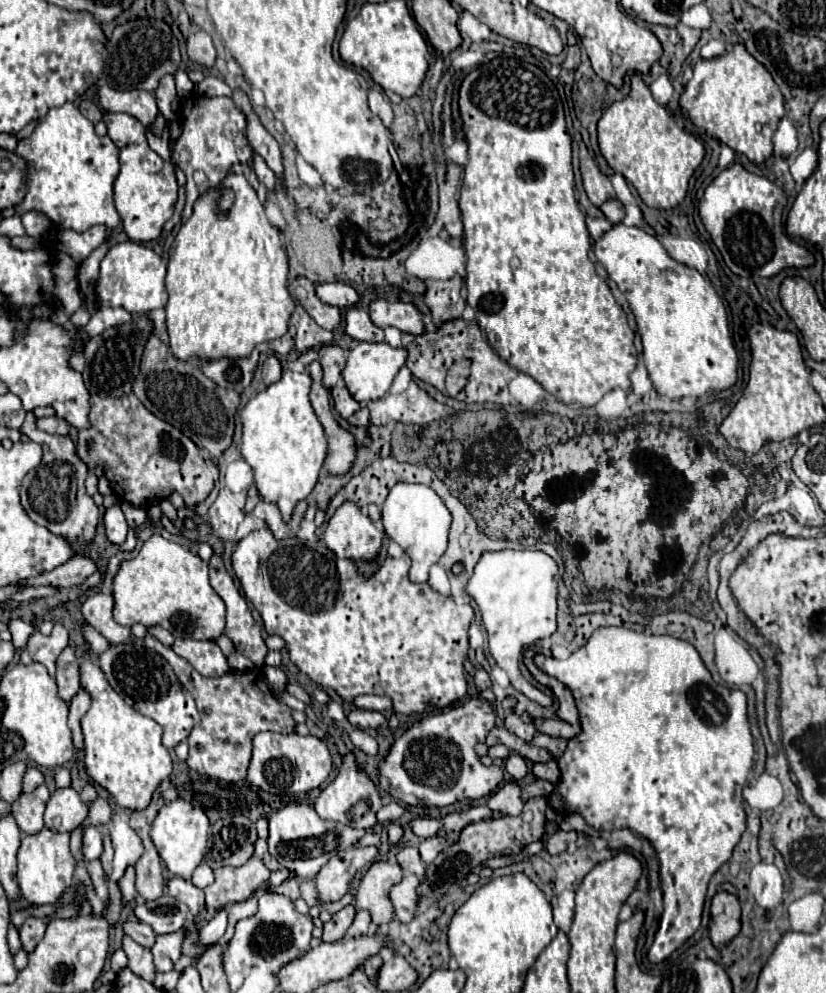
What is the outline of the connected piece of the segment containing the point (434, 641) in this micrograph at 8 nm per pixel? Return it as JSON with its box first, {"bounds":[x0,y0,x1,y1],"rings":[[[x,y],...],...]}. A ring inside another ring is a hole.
{"bounds":[233,526,473,714],"rings":[[[267,526],[253,530],[251,534],[247,534],[243,540],[237,542],[235,550],[233,550],[233,572],[241,582],[241,588],[245,592],[245,598],[255,606],[255,610],[261,614],[263,624],[267,634],[275,634],[281,636],[285,640],[285,646],[289,650],[289,658],[291,662],[305,672],[313,682],[325,686],[325,688],[333,688],[343,700],[351,702],[355,696],[359,694],[377,694],[377,696],[389,696],[393,700],[393,710],[399,714],[413,714],[413,712],[423,712],[429,702],[433,706],[449,706],[455,700],[463,698],[467,692],[467,680],[465,680],[465,672],[463,672],[463,662],[469,650],[469,640],[467,640],[467,630],[469,630],[469,622],[473,620],[473,608],[467,606],[457,606],[453,602],[451,596],[441,596],[437,592],[433,592],[433,588],[429,584],[413,584],[409,580],[409,558],[403,554],[401,558],[387,558],[381,568],[375,572],[375,576],[371,576],[369,580],[365,576],[361,576],[355,568],[353,560],[339,560],[321,540],[299,540],[299,538],[287,538],[287,540],[275,540],[271,530]]]}

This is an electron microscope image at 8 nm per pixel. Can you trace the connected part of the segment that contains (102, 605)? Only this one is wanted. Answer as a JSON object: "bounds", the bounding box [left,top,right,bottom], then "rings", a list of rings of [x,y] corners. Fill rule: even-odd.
{"bounds":[83,594,131,644],"rings":[[[91,594],[83,604],[85,620],[111,644],[121,644],[131,636],[131,628],[125,628],[113,620],[113,596],[109,594]]]}

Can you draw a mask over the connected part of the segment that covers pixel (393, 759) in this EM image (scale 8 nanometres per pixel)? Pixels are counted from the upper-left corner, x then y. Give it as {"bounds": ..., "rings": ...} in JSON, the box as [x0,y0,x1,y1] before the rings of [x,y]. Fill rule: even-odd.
{"bounds":[379,698,503,808],"rings":[[[479,698],[421,718],[393,742],[379,764],[379,786],[395,800],[411,806],[427,804],[427,808],[445,808],[455,802],[491,796],[503,780],[503,770],[499,766],[483,766],[473,748],[477,742],[485,742],[493,726],[495,712]]]}

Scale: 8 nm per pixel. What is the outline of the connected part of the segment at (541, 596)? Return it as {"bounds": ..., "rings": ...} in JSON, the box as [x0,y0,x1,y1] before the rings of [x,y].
{"bounds":[465,550,557,706],"rings":[[[503,550],[485,552],[475,564],[465,592],[477,602],[483,618],[483,626],[489,636],[489,652],[497,666],[501,666],[511,680],[511,686],[523,692],[539,706],[551,706],[553,698],[531,686],[521,670],[519,658],[525,646],[535,644],[541,638],[549,638],[557,630],[557,564],[551,556],[539,550]]]}

